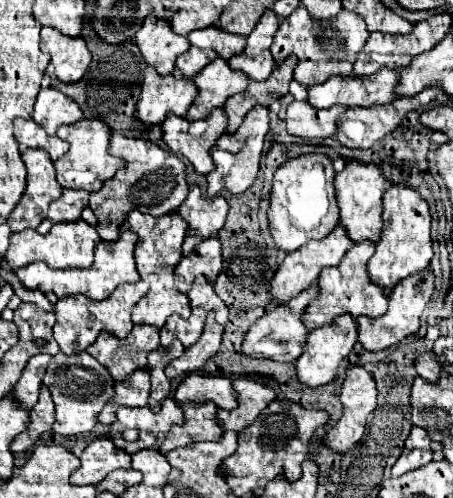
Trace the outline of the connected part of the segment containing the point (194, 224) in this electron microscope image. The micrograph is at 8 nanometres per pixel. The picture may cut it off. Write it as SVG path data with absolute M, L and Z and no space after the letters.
M193 187L177 213L187 221L193 235L207 239L223 227L227 211L229 205L223 197L203 197L199 187Z

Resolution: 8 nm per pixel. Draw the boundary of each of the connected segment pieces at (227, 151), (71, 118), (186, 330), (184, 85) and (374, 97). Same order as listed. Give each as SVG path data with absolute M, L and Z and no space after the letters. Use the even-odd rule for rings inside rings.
M253 107L247 117L243 119L241 127L237 129L235 135L221 135L215 143L215 149L211 149L211 157L213 163L217 167L217 173L223 177L225 189L229 189L231 193L243 193L247 191L259 171L259 157L261 157L261 149L263 149L263 139L269 131L269 117L267 117L267 109L265 107Z
M53 87L39 91L33 121L37 121L49 135L55 135L59 125L73 125L79 119L83 119L83 113L73 99Z
M171 315L165 327L159 331L159 337L163 347L169 347L175 339L179 339L187 349L193 343L197 343L201 333L203 333L203 321L199 317L191 315L189 319L183 319L179 315Z
M147 67L135 117L145 127L161 125L169 113L185 117L187 109L195 101L195 91L197 89L191 79L183 79L179 75L161 77L157 71L153 71L153 67Z
M379 69L371 77L331 77L321 85L307 89L307 101L315 109L329 109L333 105L371 107L395 99L397 73L393 69Z

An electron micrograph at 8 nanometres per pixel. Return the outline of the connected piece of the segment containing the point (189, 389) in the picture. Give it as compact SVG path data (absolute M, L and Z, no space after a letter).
M191 373L179 383L173 397L179 403L189 403L189 401L205 403L205 401L211 401L219 409L227 409L227 411L237 407L237 399L235 399L231 381L225 379L225 377L219 377L219 375Z

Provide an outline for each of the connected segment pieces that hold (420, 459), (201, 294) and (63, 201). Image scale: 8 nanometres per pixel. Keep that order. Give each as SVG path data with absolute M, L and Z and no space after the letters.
M413 427L407 441L405 441L401 457L393 465L393 477L399 477L403 473L409 473L413 469L419 469L419 467L431 463L433 461L433 451L431 451L429 443L431 443L431 439L425 433L425 429Z
M197 277L191 285L191 291L187 293L189 297L189 303L191 303L191 309L195 313L201 313L207 315L209 311L215 311L215 319L219 325L225 325L227 323L227 305L217 297L217 293L213 291L213 285L205 279L205 277Z
M63 189L63 195L49 207L47 219L37 227L39 233L47 233L55 223L79 221L81 211L89 205L89 193L83 189Z

